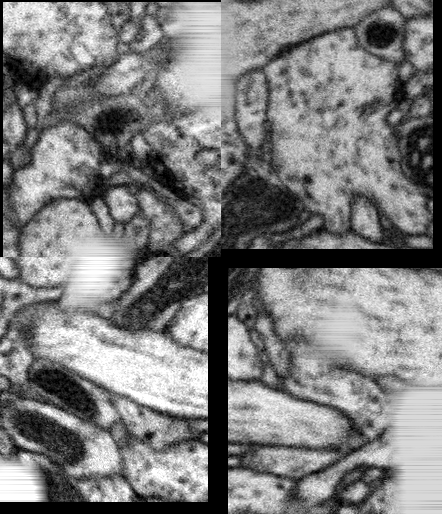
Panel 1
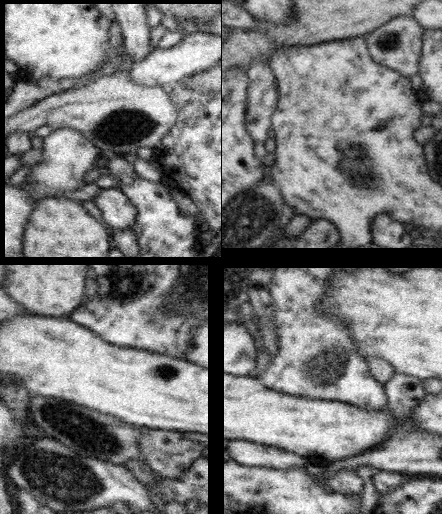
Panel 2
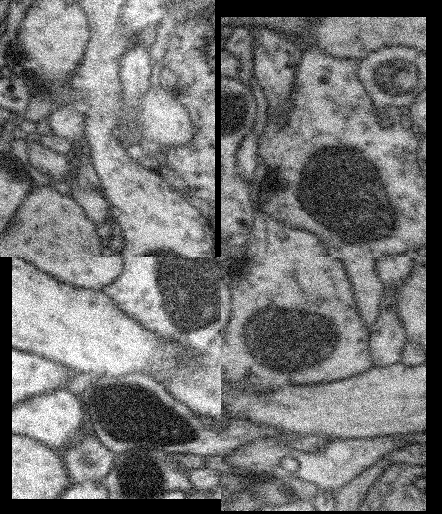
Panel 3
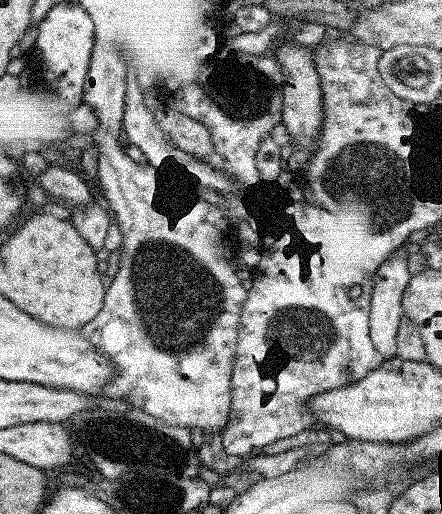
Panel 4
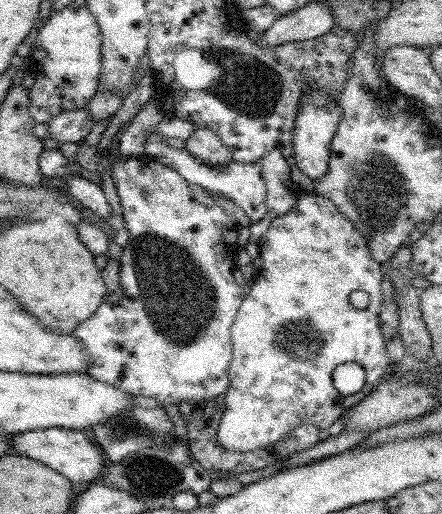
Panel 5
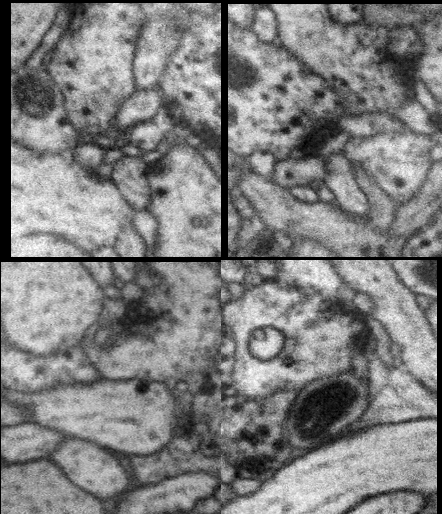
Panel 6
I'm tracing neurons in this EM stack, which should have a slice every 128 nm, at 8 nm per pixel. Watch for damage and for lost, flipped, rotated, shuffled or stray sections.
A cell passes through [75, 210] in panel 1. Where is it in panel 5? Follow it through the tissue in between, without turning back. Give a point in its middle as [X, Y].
[43, 265]

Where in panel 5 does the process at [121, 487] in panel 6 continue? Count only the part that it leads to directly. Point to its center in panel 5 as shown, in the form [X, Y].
[69, 452]

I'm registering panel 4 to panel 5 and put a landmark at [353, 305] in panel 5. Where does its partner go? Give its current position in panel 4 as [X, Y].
[349, 297]

